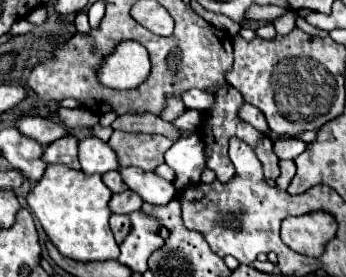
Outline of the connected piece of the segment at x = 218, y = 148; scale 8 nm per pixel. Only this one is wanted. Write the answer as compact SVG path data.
M228 88L228 90L224 90L224 94L216 94L216 104L210 110L202 112L202 124L198 128L198 136L206 142L206 148L208 148L208 168L216 172L216 178L220 182L226 182L226 180L234 178L236 170L234 170L234 164L228 156L228 142L230 142L230 138L236 136L236 138L244 140L248 146L252 146L252 150L256 152L258 160L264 166L264 176L266 178L278 178L280 168L278 168L278 156L272 150L272 140L264 132L258 132L254 126L250 126L248 122L244 122L238 116L242 104L244 104L242 94L236 88Z

